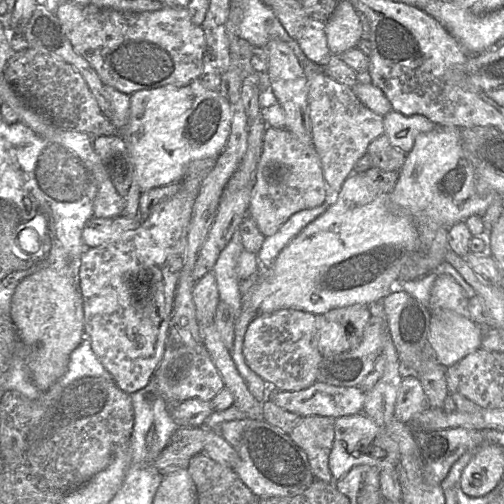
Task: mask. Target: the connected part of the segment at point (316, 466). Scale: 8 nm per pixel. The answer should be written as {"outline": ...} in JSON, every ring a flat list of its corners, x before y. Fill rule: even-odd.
{"outline":[[304,416,288,435,306,453,314,477,332,483,328,460,334,441,334,418]]}

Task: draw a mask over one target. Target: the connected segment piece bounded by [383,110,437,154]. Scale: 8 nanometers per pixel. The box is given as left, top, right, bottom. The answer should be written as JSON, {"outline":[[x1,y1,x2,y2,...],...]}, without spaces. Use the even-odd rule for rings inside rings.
{"outline":[[391,110,383,117,384,133,392,146,409,153,416,137,421,133,430,132,437,127,423,115,404,115]]}

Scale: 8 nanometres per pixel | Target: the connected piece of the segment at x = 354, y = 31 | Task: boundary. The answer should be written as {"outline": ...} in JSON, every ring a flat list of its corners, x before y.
{"outline":[[338,1,332,16,326,21,325,33,332,55,339,56,348,49,356,48,363,38,363,25,350,2]]}

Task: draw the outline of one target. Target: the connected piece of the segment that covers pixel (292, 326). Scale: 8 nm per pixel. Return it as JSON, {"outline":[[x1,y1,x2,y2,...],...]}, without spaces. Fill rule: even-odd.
{"outline":[[297,309,262,313,249,324,243,343,247,365,274,390,295,391,317,380,322,353,318,347,317,315]]}

